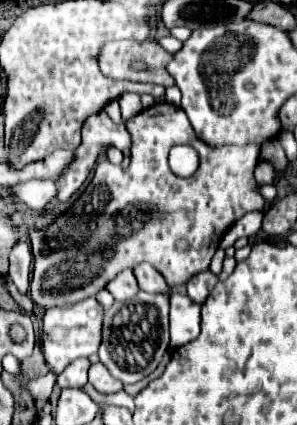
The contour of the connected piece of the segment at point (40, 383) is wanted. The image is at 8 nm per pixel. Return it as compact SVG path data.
M48 372L46 376L36 378L36 380L30 380L30 382L26 382L24 386L30 390L30 394L32 394L36 400L48 400L50 394L52 394L54 382L56 382L56 374L54 374L54 372Z

